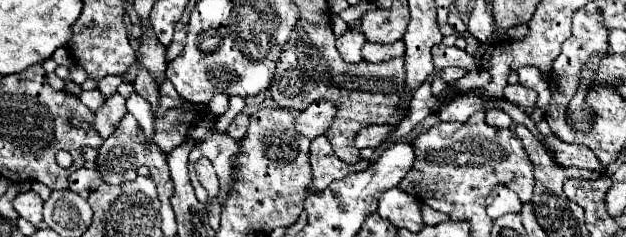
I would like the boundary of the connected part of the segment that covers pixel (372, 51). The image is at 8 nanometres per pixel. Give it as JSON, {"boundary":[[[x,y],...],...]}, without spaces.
{"boundary":[[[397,41],[397,43],[365,43],[363,47],[363,57],[369,63],[381,63],[381,61],[389,61],[395,57],[403,57],[405,55],[405,43]]]}

